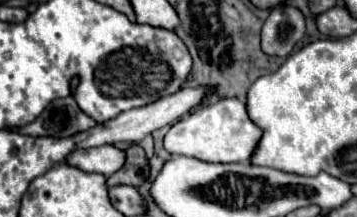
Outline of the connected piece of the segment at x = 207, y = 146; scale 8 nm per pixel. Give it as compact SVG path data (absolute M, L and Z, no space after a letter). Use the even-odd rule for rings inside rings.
M222 98L176 122L164 136L164 148L170 154L192 156L204 162L248 162L254 156L260 138L262 128L250 120L246 102L240 98Z

